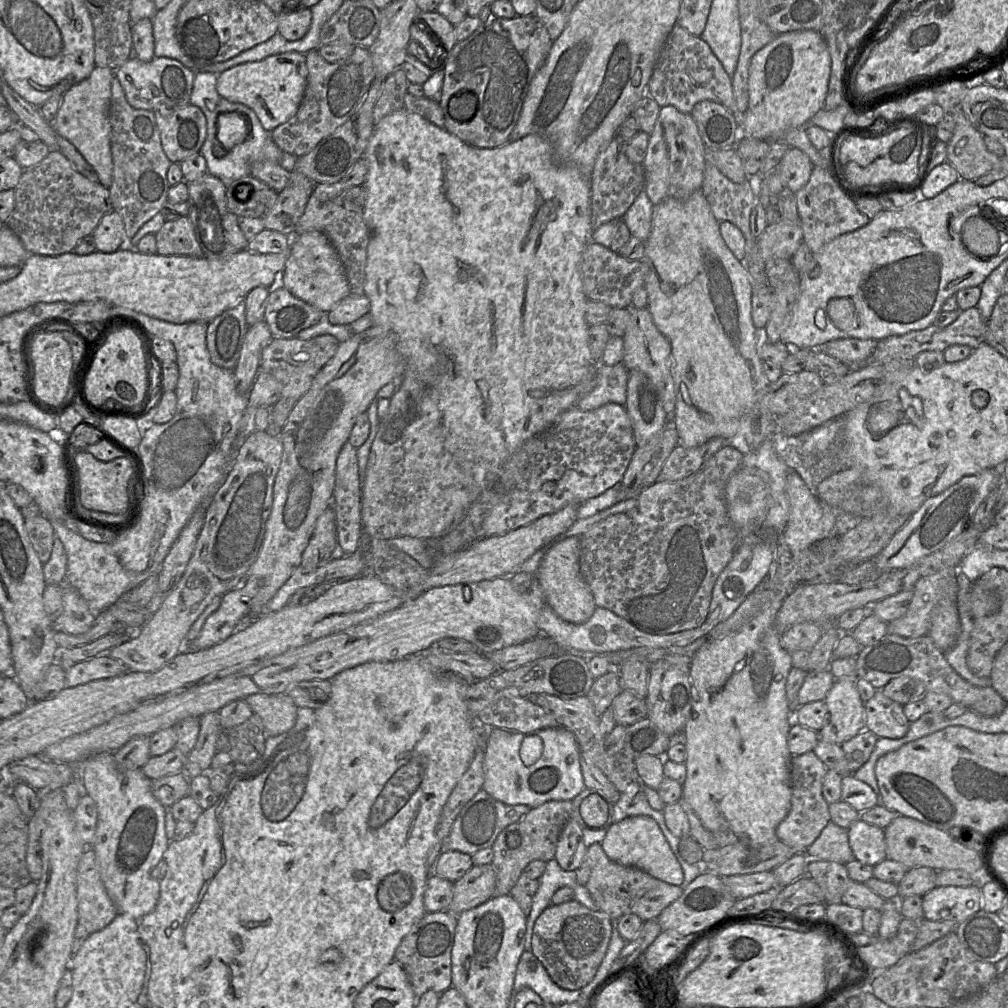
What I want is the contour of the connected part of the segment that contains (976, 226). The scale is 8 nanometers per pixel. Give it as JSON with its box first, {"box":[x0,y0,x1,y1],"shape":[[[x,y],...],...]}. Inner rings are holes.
{"box":[961,210,1000,257],"shape":[[[982,210],[980,215],[968,218],[961,229],[963,244],[978,257],[992,257],[1000,250],[998,229],[986,216],[988,217],[988,214]]]}

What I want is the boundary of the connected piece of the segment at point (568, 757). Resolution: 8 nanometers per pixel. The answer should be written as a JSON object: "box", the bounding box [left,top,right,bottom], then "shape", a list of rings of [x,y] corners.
{"box":[482,725,585,808],"shape":[[[560,725],[528,734],[494,728],[485,748],[482,789],[505,804],[523,804],[530,808],[540,806],[548,801],[572,801],[585,788],[580,757],[580,747],[574,734]]]}

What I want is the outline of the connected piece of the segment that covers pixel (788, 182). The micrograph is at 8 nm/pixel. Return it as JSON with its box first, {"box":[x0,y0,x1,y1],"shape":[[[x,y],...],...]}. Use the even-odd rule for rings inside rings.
{"box":[778,148,813,193],"shape":[[[789,148],[778,165],[784,187],[793,193],[798,192],[809,181],[813,164],[800,149]]]}

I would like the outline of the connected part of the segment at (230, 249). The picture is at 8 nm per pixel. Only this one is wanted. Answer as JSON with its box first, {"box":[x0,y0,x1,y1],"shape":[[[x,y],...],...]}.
{"box":[187,172,239,259],"shape":[[[207,172],[201,178],[187,182],[187,187],[188,217],[192,223],[197,242],[204,257],[220,259],[238,252],[239,250],[231,243],[223,227],[223,217],[228,212],[225,195],[226,182]]]}

